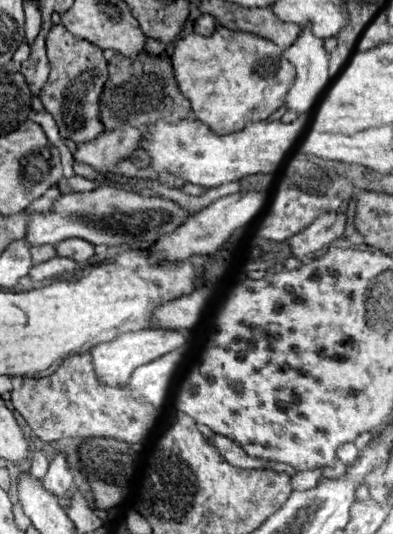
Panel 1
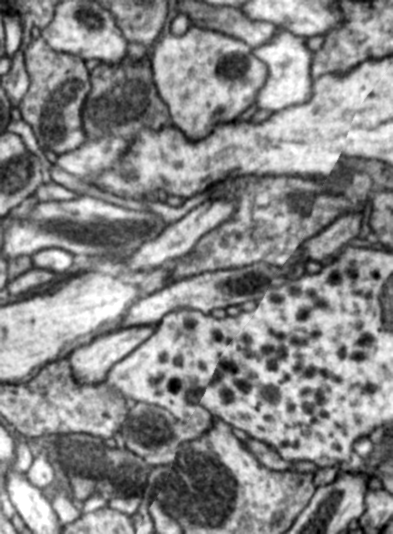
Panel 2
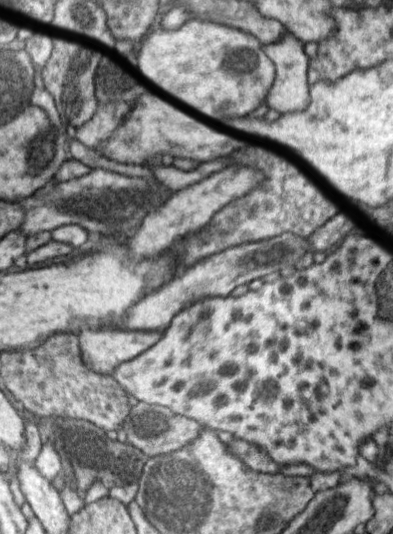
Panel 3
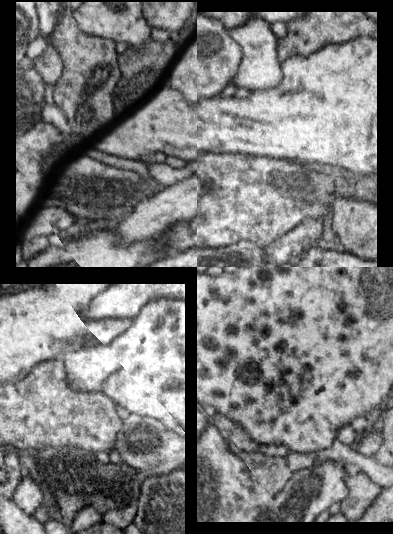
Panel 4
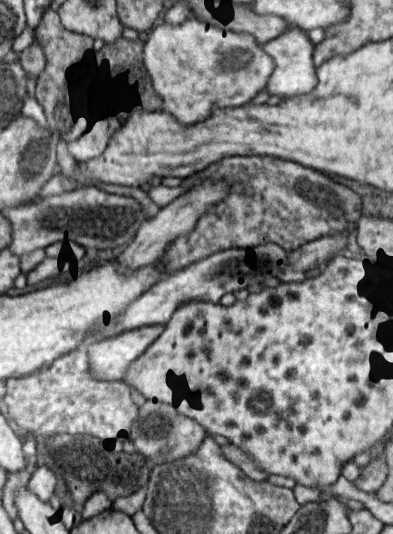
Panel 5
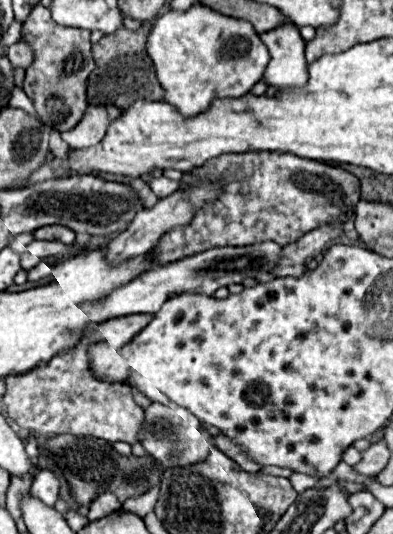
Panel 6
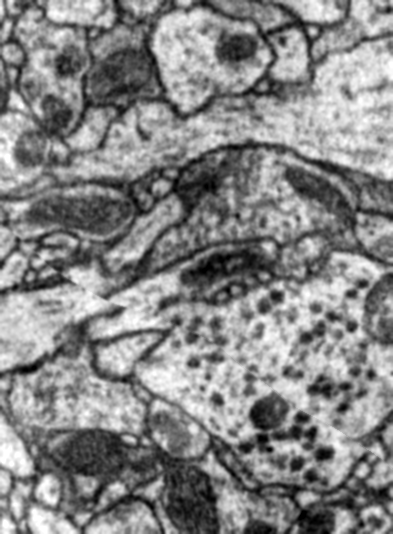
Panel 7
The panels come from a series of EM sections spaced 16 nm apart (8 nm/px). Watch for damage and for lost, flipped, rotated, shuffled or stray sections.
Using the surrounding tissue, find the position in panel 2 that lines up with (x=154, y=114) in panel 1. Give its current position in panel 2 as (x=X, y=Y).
(x=138, y=124)

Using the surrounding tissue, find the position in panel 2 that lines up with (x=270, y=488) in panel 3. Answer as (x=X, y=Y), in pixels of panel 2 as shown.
(x=281, y=485)

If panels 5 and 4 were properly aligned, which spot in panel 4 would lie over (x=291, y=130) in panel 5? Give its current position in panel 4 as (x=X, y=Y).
(x=261, y=124)

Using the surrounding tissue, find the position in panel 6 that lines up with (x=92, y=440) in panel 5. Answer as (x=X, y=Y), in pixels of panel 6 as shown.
(x=97, y=441)

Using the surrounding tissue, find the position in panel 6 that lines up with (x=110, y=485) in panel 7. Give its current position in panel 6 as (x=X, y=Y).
(x=102, y=495)

